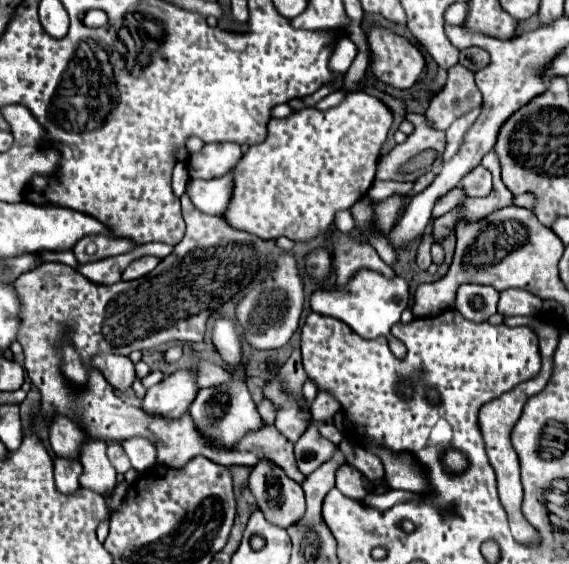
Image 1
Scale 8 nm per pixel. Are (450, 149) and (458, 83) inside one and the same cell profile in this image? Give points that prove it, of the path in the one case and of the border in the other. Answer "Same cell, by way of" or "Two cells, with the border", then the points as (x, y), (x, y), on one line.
Two cells, with the border (445, 131), (459, 116), (482, 105)

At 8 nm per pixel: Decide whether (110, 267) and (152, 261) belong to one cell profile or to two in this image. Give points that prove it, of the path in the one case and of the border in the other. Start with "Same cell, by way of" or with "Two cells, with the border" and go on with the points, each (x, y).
Two cells, with the border (121, 281), (123, 270), (125, 270), (125, 268), (127, 268), (127, 266), (129, 266), (129, 264), (133, 262), (133, 260), (142, 258), (143, 256)

